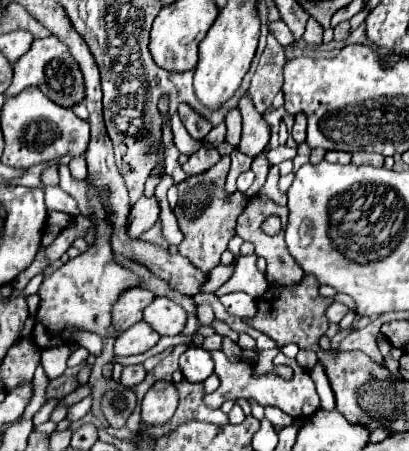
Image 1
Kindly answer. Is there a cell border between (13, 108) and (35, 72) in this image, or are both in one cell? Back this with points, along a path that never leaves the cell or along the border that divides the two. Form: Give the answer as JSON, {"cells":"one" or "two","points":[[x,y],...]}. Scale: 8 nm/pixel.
{"cells":"two","points":[[6,98],[17,96],[17,94],[20,94],[29,86],[36,86],[55,104],[71,108]]}

